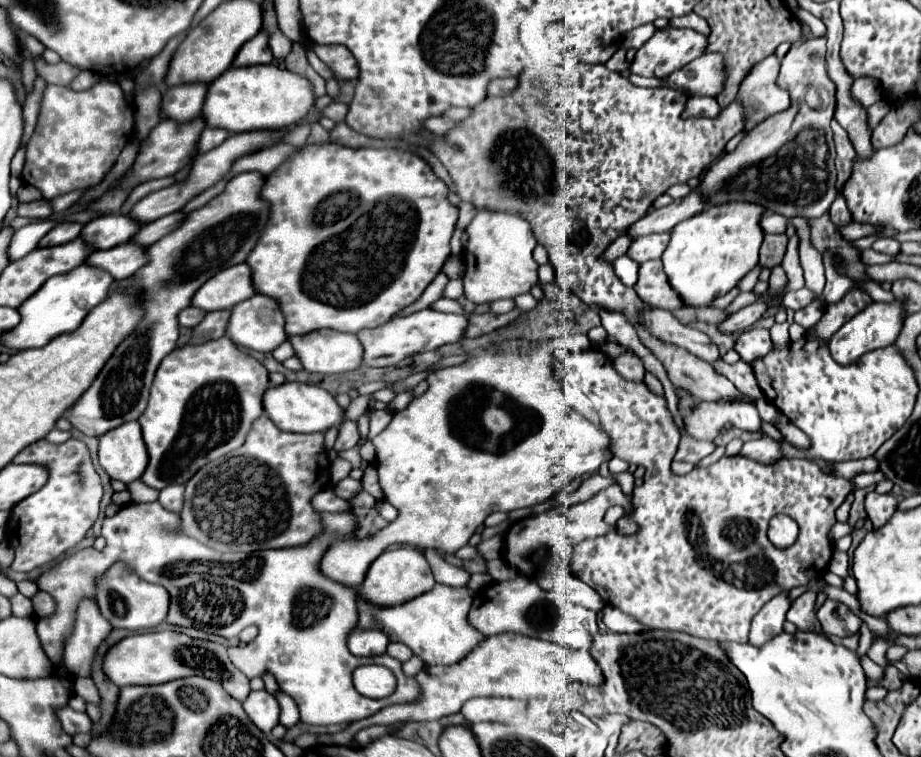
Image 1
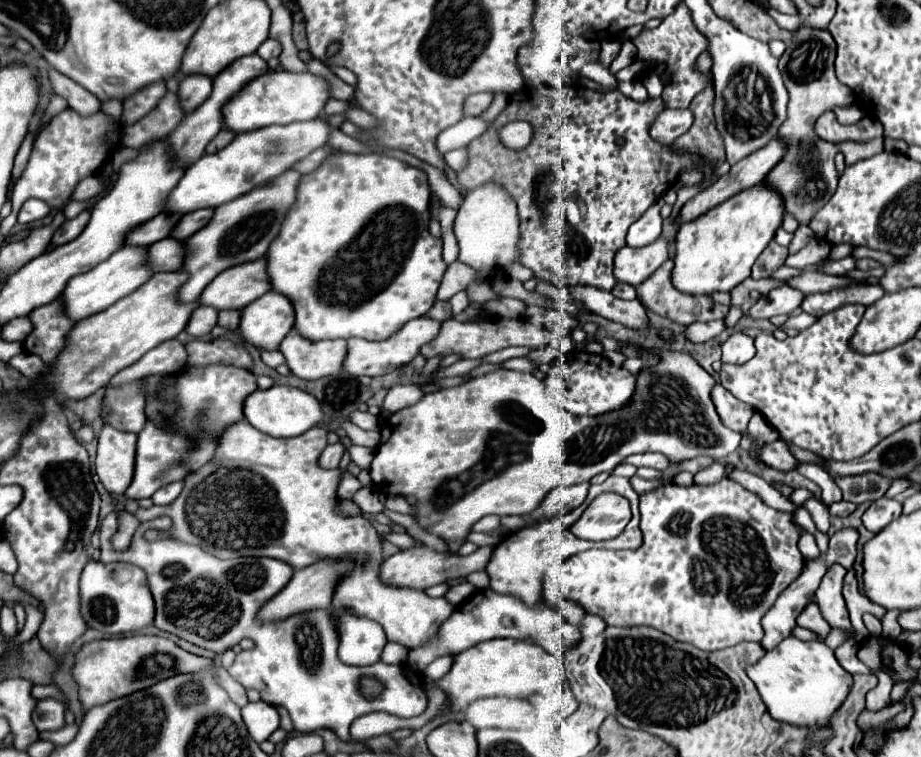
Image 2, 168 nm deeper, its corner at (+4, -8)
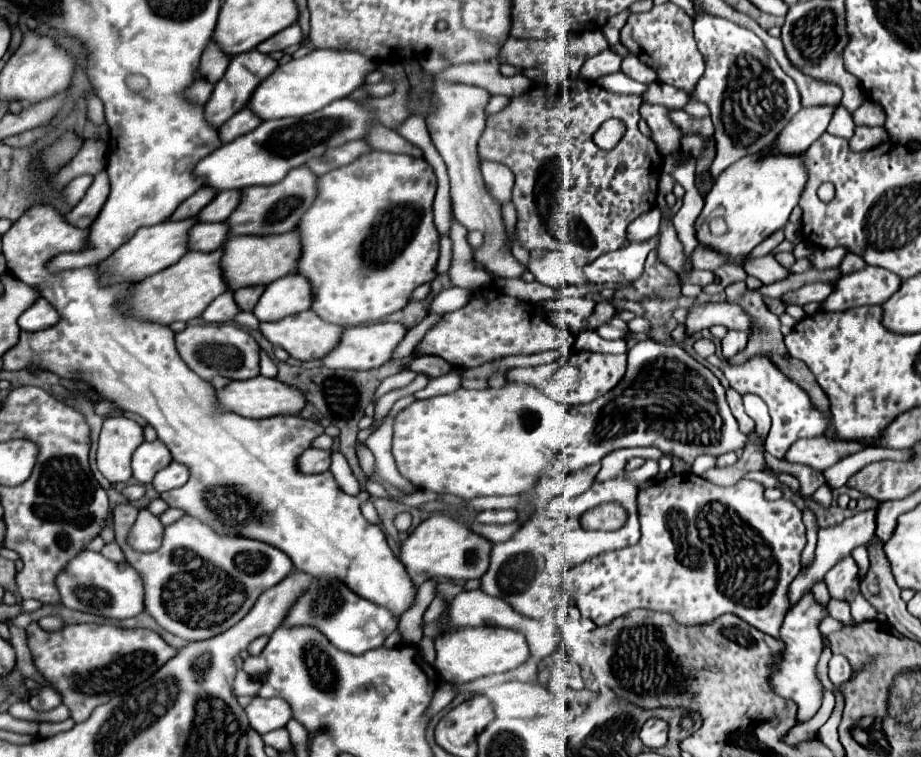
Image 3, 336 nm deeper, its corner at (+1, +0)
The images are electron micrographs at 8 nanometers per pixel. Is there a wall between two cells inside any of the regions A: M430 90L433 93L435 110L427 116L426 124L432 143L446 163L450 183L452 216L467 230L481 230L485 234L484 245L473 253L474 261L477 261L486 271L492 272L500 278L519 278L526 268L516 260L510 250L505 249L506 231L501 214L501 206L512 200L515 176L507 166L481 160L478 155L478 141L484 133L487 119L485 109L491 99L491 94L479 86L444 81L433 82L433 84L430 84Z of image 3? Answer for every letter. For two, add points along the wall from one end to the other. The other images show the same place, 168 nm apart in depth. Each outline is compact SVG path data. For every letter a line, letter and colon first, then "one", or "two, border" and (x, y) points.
A: two, border (481, 160), (479, 162), (479, 170), (485, 189), (500, 207)

